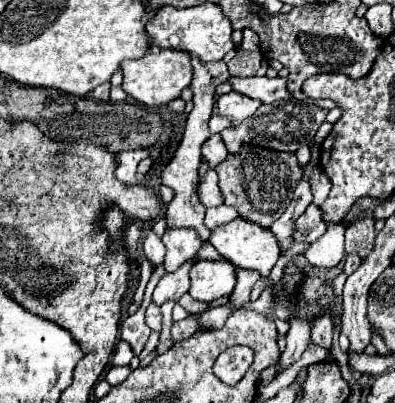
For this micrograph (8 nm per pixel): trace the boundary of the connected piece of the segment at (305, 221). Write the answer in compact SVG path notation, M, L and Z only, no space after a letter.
M312 204L306 208L306 212L296 220L296 230L294 230L294 240L296 242L314 242L326 232L326 224L322 220L320 208Z

